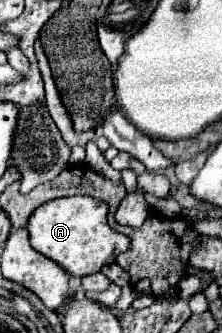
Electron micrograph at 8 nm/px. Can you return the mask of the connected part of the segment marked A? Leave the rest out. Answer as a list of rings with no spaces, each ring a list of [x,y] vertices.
[[[68,196],[46,202],[28,220],[28,232],[34,250],[80,278],[98,272],[104,264],[112,264],[118,254],[130,248],[130,238],[110,228],[108,204],[90,196]]]

